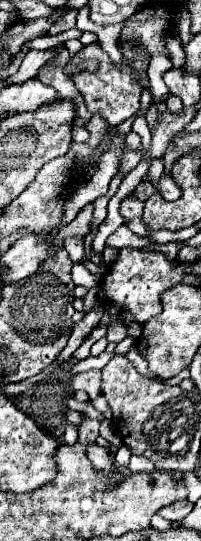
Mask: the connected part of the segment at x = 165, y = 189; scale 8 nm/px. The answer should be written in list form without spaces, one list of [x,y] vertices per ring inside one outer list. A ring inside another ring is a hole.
[[[170,175],[160,179],[160,183],[158,183],[158,191],[160,191],[162,197],[169,202],[179,199],[182,195],[180,187]]]

